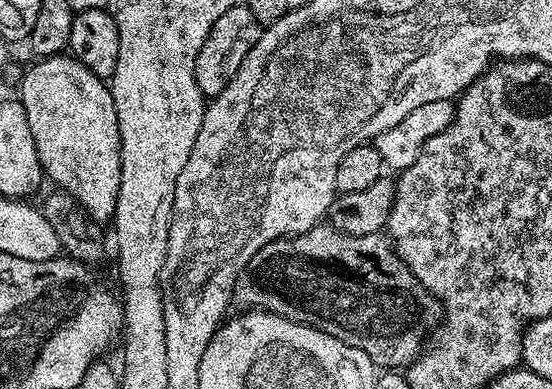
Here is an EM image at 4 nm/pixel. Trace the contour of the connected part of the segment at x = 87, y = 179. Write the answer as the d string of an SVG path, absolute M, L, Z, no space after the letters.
M66 54L39 57L34 62L19 83L17 98L25 109L25 117L29 117L29 133L33 133L33 145L37 145L44 176L50 182L52 179L58 190L68 191L96 223L106 224L106 219L108 222L115 218L121 185L121 137L110 86Z

